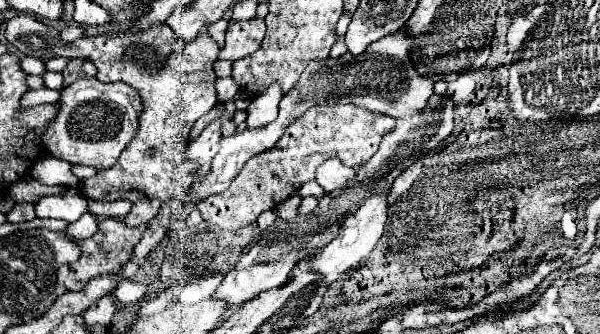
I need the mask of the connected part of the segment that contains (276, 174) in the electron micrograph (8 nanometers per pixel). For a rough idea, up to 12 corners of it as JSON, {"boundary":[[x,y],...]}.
{"boundary":[[352,103],[312,107],[196,207],[238,231],[318,165],[360,167],[394,117]]}

